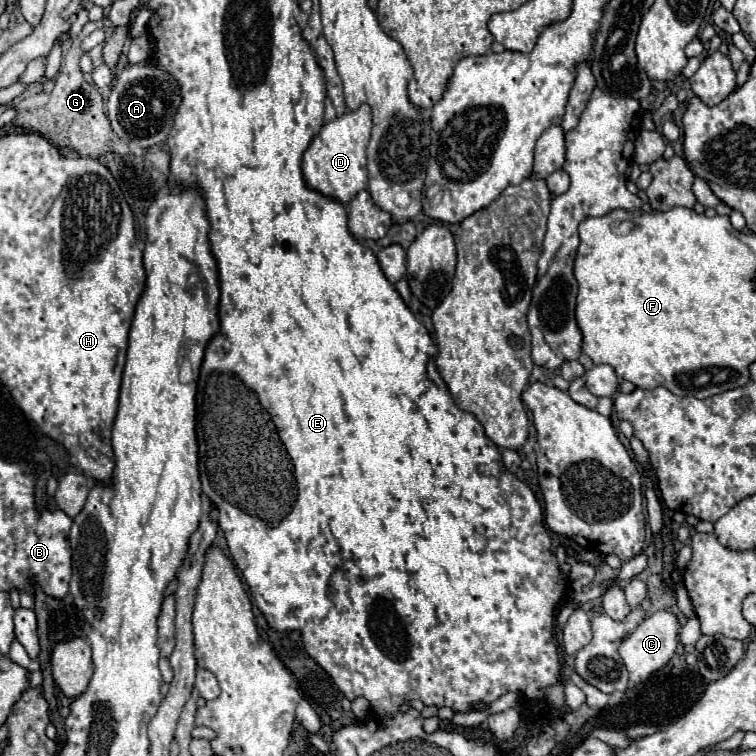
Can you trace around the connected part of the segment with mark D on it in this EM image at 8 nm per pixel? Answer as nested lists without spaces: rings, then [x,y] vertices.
[[[362,104],[358,110],[348,110],[342,116],[336,116],[312,138],[308,150],[302,158],[302,172],[310,188],[336,198],[340,202],[348,202],[360,190],[368,186],[368,170],[366,170],[366,146],[370,140],[372,114],[370,106]]]

